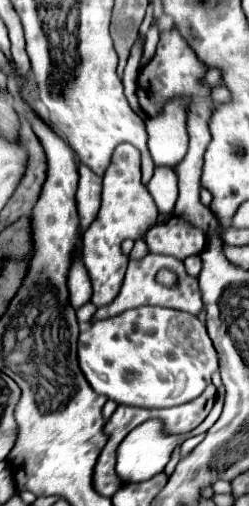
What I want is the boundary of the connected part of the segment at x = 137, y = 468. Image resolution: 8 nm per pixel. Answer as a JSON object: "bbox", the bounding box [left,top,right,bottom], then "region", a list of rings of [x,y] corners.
{"bbox":[115,386,225,483],"region":[[[223,386],[217,389],[217,397],[214,407],[211,410],[211,412],[215,413],[210,413],[201,425],[191,432],[183,433],[183,435],[167,435],[167,433],[163,431],[163,421],[161,421],[161,419],[149,419],[149,421],[141,423],[139,427],[131,429],[131,433],[123,439],[123,443],[121,443],[119,449],[117,449],[117,465],[115,465],[117,475],[119,475],[125,483],[141,483],[141,481],[147,481],[147,479],[155,477],[159,471],[163,471],[165,465],[169,463],[171,453],[175,451],[175,447],[179,447],[179,445],[181,445],[185,439],[189,439],[189,437],[206,433],[217,421],[223,409],[225,399],[225,388]]]}

